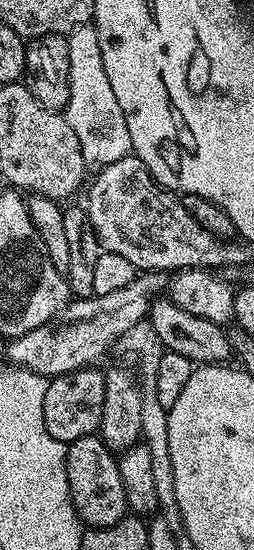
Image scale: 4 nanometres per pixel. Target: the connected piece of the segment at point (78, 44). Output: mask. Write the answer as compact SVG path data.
M84 23L68 32L70 45L70 101L62 112L64 120L74 129L78 145L82 145L85 164L103 165L126 157L132 151L130 129L126 129L126 117L110 89L106 78L106 65L102 65L102 48L98 46L98 33L92 23Z

